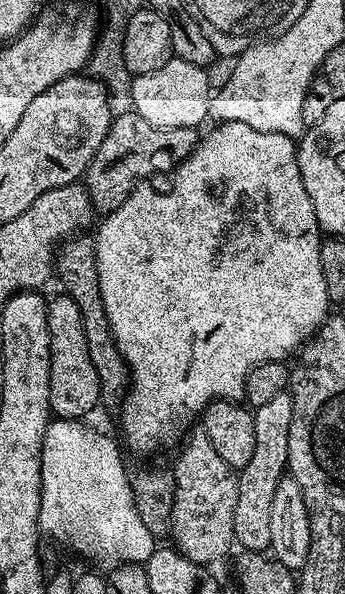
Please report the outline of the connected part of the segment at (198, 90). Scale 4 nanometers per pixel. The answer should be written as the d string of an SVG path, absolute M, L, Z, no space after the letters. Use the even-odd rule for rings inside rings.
M172 58L161 66L161 70L132 79L130 107L138 116L145 118L145 122L158 128L199 128L202 120L208 119L207 111L213 95L213 84L211 88L207 74L193 62Z

